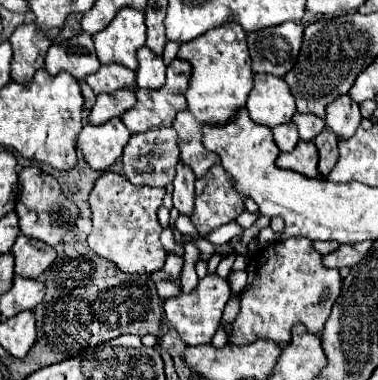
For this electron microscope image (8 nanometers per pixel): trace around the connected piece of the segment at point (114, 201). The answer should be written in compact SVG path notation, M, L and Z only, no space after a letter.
M105 171L89 193L89 207L93 219L93 231L87 237L89 247L103 259L113 261L125 273L149 275L159 271L165 263L167 253L159 243L163 227L157 221L157 209L165 197L163 187L133 185L123 175Z

